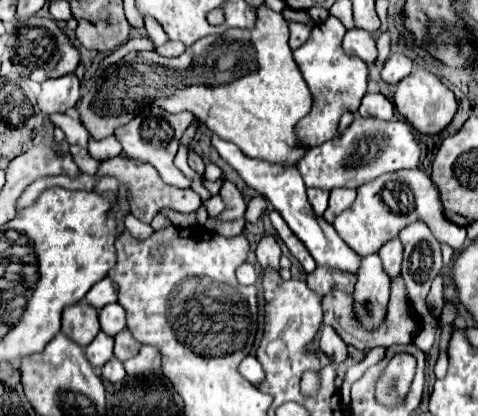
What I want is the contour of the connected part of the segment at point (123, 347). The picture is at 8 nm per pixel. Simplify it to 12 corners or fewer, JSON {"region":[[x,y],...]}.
{"region":[[128,330],[116,340],[114,356],[120,362],[134,358],[140,350]]}

